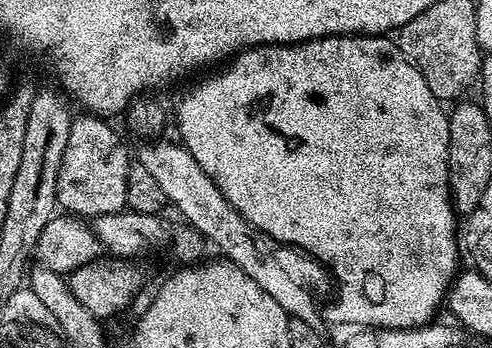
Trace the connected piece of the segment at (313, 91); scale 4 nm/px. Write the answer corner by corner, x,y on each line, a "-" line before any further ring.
382,35
323,36
317,40
307,40
301,44
260,44
256,48
245,48
243,52
237,52
223,67
216,71
220,70
221,72
216,72
213,76
206,77
201,84
196,84
193,88
186,89
176,100
176,128
180,131
181,136
179,136
179,139
194,158
194,162
198,162
198,166
202,166
202,170
206,170
206,174
218,186
220,193
255,228
261,228
269,238
276,241
277,245
300,248
304,254
315,257
328,268
334,277
334,297
336,296
336,301
328,309
325,307
322,312
323,319
325,321
328,320
327,323
329,325
336,323
361,324
362,326
372,327
375,330
381,330
386,328
419,328
420,325
428,324
435,317
432,315
435,314
436,307
439,304
441,307
442,301
447,297
449,288
458,272
458,268
456,268
456,240
458,244
456,220
458,221
458,216
454,211
454,205
448,190
448,143
450,142
450,130
448,129
448,112
445,109
440,109
443,108
442,101
434,95
430,90
430,86
426,86
426,78
422,78
422,74
418,74
416,67
408,60
400,57
399,43
387,35

